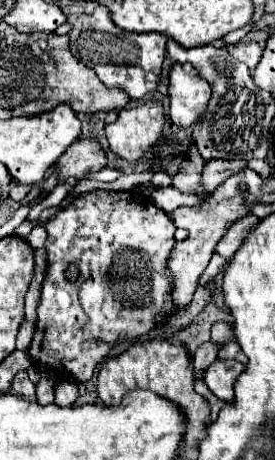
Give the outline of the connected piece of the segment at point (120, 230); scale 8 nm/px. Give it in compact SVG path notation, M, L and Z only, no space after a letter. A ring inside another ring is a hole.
M104 189L82 193L74 203L60 209L44 227L48 231L44 245L48 249L48 273L38 305L36 333L28 353L32 361L40 361L38 365L64 371L78 381L88 381L94 367L108 355L116 341L146 335L154 327L160 327L162 317L172 311L172 279L166 269L166 259L176 243L176 227L150 197L142 197L134 191ZM70 263L76 263L80 269L76 283L70 283L64 277Z

